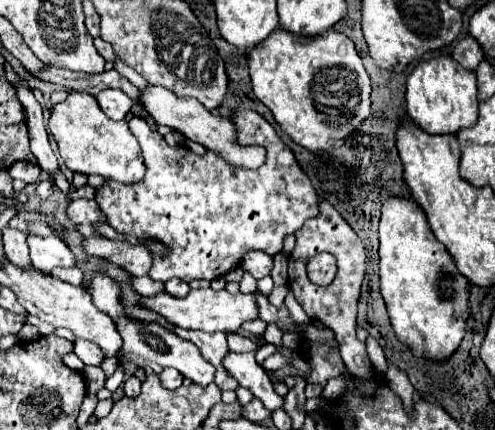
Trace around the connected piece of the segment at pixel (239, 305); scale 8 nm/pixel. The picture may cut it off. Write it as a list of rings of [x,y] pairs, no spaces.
[[[191,290],[185,298],[175,298],[167,292],[161,292],[151,298],[143,298],[143,306],[163,314],[169,322],[181,328],[193,328],[193,330],[203,330],[203,332],[237,332],[245,322],[257,320],[259,318],[259,306],[255,294],[229,294],[227,290]]]

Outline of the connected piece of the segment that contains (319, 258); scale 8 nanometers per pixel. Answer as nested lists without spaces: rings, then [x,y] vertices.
[[[327,252],[317,254],[307,262],[307,274],[309,274],[311,282],[315,282],[315,284],[321,284],[321,286],[329,284],[335,278],[335,272],[337,272],[335,258]]]

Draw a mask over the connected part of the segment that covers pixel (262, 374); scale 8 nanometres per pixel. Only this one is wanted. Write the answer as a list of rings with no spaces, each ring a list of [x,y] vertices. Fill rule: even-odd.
[[[227,352],[223,358],[225,370],[245,388],[253,392],[255,398],[259,398],[269,410],[283,408],[285,400],[273,390],[273,382],[269,380],[269,374],[263,366],[255,362],[255,354],[235,354]]]

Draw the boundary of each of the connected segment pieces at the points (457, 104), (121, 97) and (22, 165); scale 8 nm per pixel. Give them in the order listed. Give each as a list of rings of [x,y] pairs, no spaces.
[[[439,56],[439,58],[429,58],[427,62],[419,62],[415,70],[407,78],[407,114],[413,122],[423,126],[425,132],[429,134],[457,134],[461,128],[475,126],[477,122],[477,76],[473,70],[463,70],[459,62],[455,62],[451,56]]]
[[[103,90],[97,94],[97,102],[111,120],[123,120],[133,106],[133,100],[121,90]]]
[[[15,162],[15,166],[9,168],[9,174],[11,174],[11,178],[19,178],[27,184],[35,184],[35,182],[39,182],[41,168],[31,162]]]

